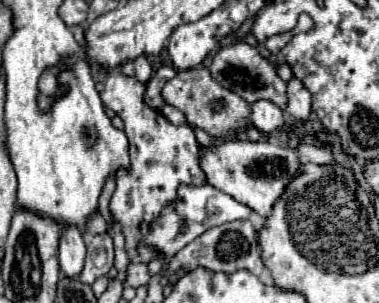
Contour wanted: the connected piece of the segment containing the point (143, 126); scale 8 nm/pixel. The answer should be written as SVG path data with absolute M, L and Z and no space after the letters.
M110 68L104 80L104 92L100 92L104 106L114 110L122 122L124 132L130 142L130 170L118 168L116 190L110 200L112 216L122 224L126 236L126 250L132 262L150 262L156 254L140 246L140 222L152 222L160 216L162 208L174 204L176 190L180 184L206 184L204 172L198 166L198 142L190 126L170 124L158 110L152 110L144 102L144 84L120 72L120 68Z

